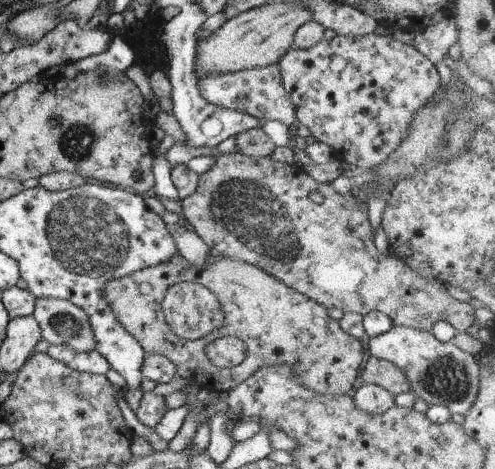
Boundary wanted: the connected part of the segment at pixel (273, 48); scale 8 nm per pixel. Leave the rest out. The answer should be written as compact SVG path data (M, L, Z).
M278 3L278 4L269 4L269 5L262 5L261 7L258 8L253 8L252 10L240 13L239 15L235 15L234 17L232 17L231 19L227 19L225 21L225 23L220 27L217 28L217 30L215 30L214 32L212 32L210 35L208 35L207 37L204 37L203 39L199 39L198 43L196 42L196 46L194 47L194 60L193 60L193 69L194 69L194 75L196 76L196 80L197 80L197 75L202 75L203 77L215 77L216 75L219 75L220 73L233 73L233 72L238 72L238 71L243 71L246 69L251 69L251 68L256 68L256 67L265 67L268 65L273 65L278 63L278 61L285 55L285 52L288 52L290 50L290 48L293 46L292 45L292 41L293 41L293 34L297 31L297 28L300 28L306 21L310 21L310 11L308 9L303 9L302 7L296 6L296 5L289 5L286 3Z

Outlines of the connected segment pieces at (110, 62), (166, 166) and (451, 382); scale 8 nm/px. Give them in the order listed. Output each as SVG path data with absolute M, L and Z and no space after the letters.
M115 34L103 53L91 54L73 63L79 72L88 72L95 70L97 66L105 66L105 69L123 73L134 67L134 57L134 50L126 44L123 37Z
M164 135L160 144L160 150L153 151L151 167L154 186L152 187L155 195L167 197L170 200L178 201L177 189L173 186L170 178L170 164L165 159L164 154L171 145L174 144L173 137Z
M393 325L380 336L367 342L367 350L374 358L387 360L405 374L410 383L410 395L421 397L429 405L445 405L449 413L464 413L473 405L478 394L478 365L475 356L454 346L441 343L429 331Z

